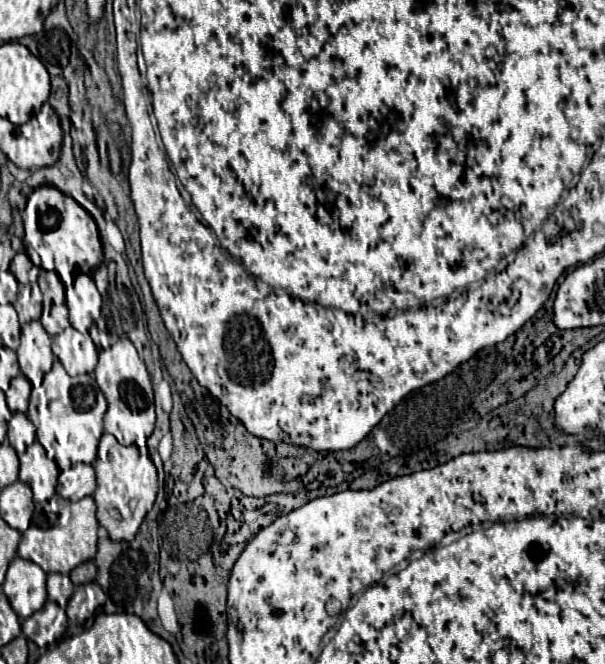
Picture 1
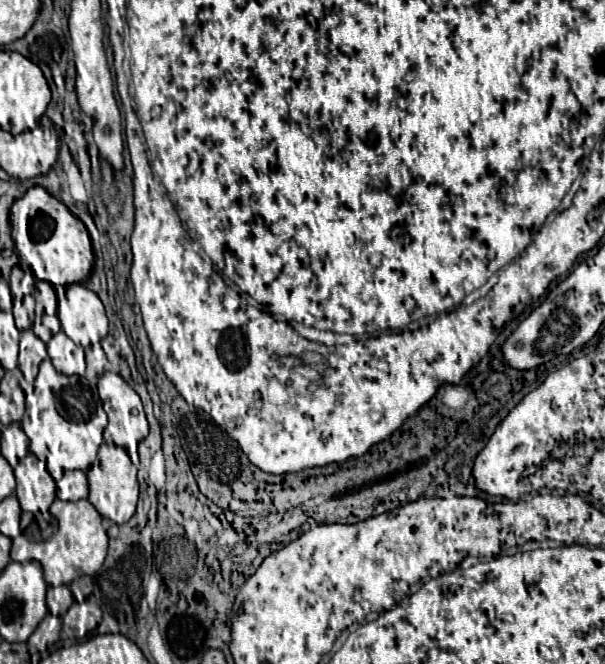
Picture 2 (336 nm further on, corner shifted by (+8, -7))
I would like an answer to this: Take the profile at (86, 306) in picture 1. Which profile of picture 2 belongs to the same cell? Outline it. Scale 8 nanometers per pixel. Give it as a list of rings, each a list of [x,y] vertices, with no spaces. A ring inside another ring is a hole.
[[[76,283],[66,287],[66,299],[70,305],[70,323],[64,325],[66,335],[82,347],[88,343],[100,343],[108,333],[108,319],[98,295]]]

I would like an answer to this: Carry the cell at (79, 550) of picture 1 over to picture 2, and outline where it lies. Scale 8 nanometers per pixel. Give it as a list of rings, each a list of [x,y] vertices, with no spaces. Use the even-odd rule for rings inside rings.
[[[54,499],[50,505],[50,515],[56,519],[58,527],[52,533],[50,539],[42,541],[32,541],[23,532],[12,540],[10,558],[12,561],[24,563],[30,560],[37,560],[44,569],[44,579],[48,585],[70,585],[72,579],[82,577],[82,575],[94,575],[106,557],[108,549],[108,537],[102,527],[102,517],[100,513],[88,503],[86,499],[82,501],[60,501]]]

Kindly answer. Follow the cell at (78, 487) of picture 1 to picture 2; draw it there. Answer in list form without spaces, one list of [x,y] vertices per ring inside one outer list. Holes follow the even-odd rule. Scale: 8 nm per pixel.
[[[66,471],[58,481],[56,497],[62,501],[80,501],[88,497],[88,481],[84,471]]]

